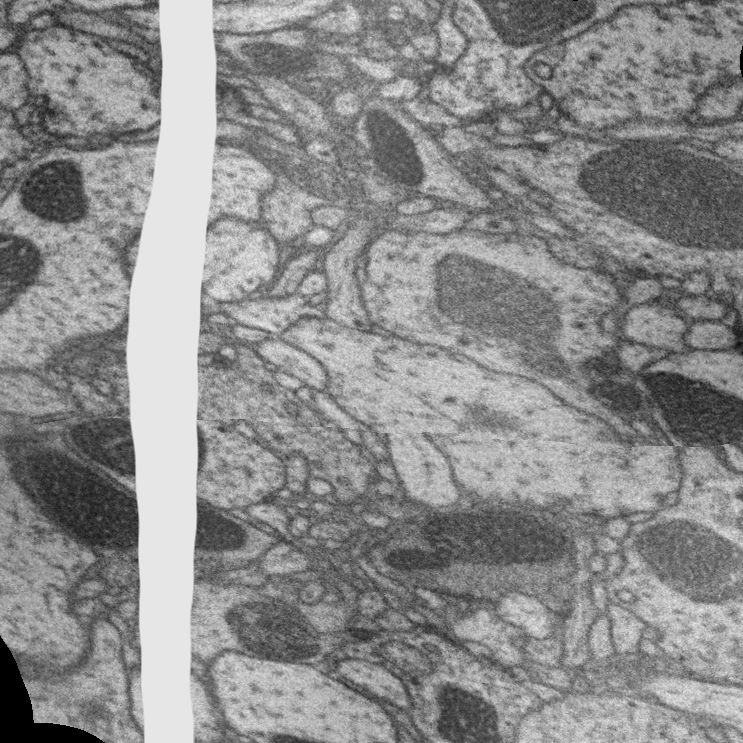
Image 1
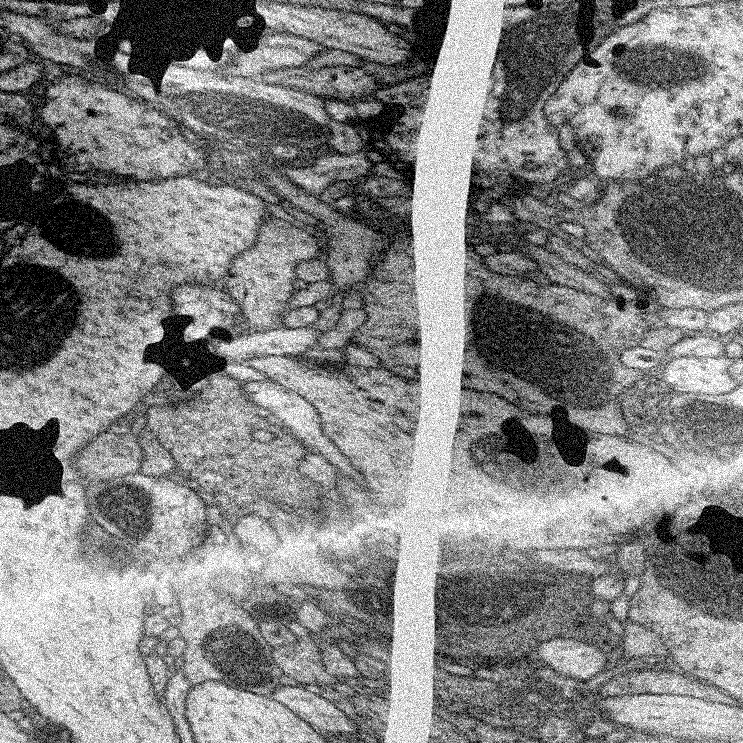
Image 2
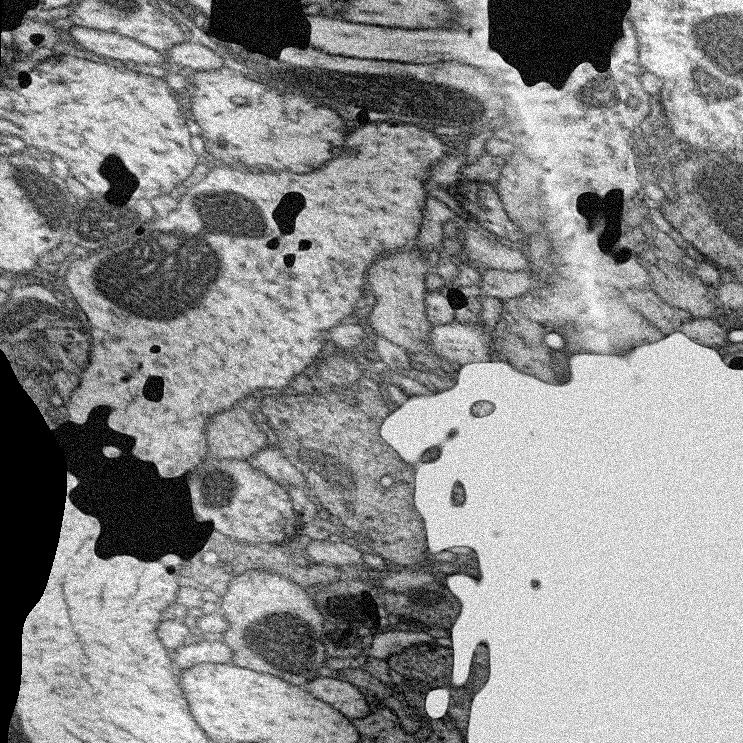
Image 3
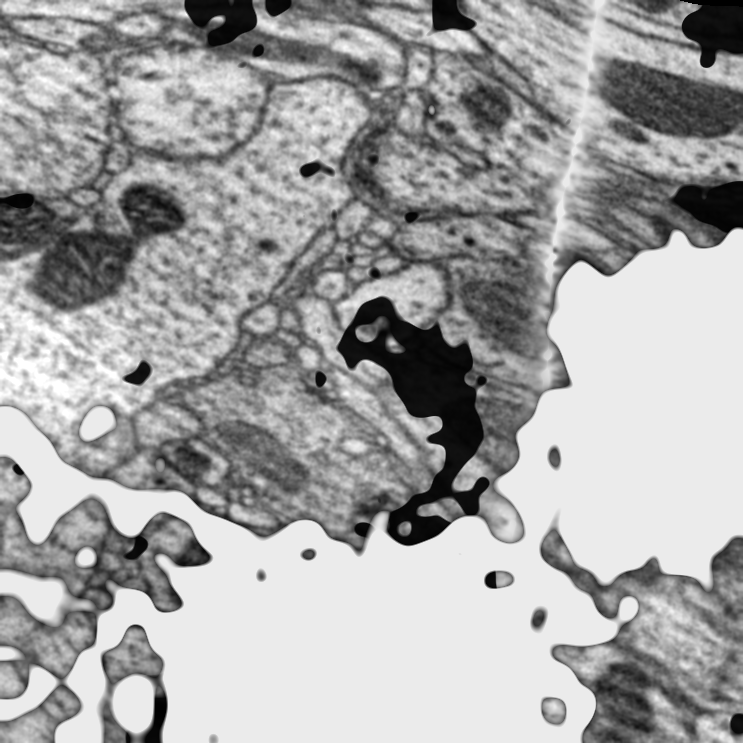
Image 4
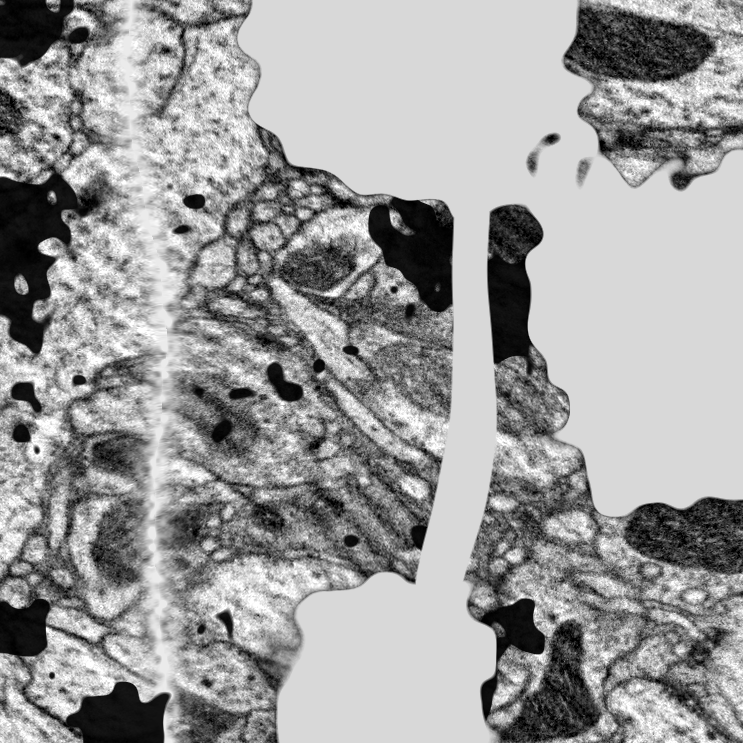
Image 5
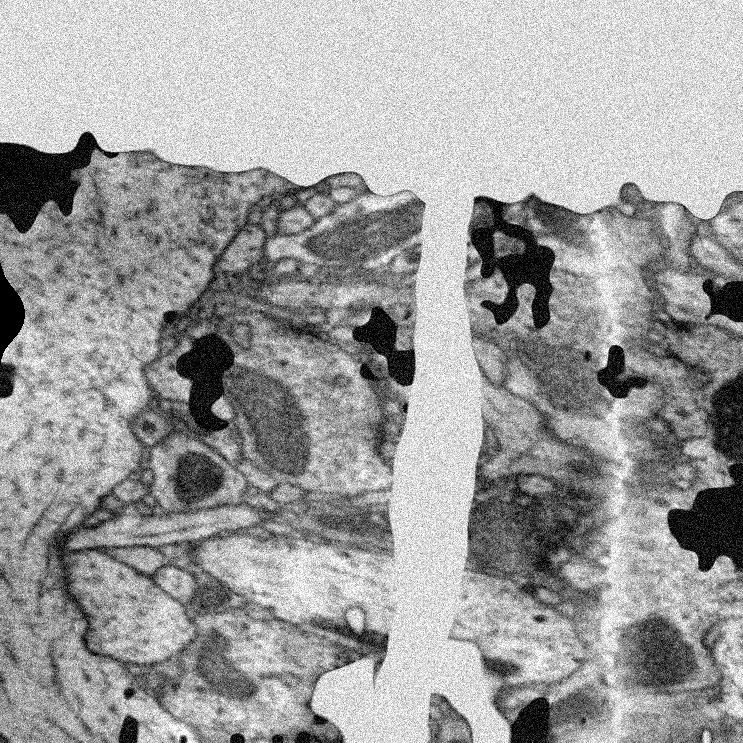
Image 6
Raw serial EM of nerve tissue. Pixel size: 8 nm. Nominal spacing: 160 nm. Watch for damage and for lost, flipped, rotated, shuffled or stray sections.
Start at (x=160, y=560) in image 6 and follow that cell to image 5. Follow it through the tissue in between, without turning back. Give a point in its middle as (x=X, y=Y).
(x=76, y=621)

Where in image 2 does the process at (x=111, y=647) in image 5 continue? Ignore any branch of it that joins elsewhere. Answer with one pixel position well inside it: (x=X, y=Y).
(x=311, y=708)

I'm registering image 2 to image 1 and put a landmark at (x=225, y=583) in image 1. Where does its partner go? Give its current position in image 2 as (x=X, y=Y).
(x=202, y=618)

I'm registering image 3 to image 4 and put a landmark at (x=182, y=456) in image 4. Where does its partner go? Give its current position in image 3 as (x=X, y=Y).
(x=268, y=484)

